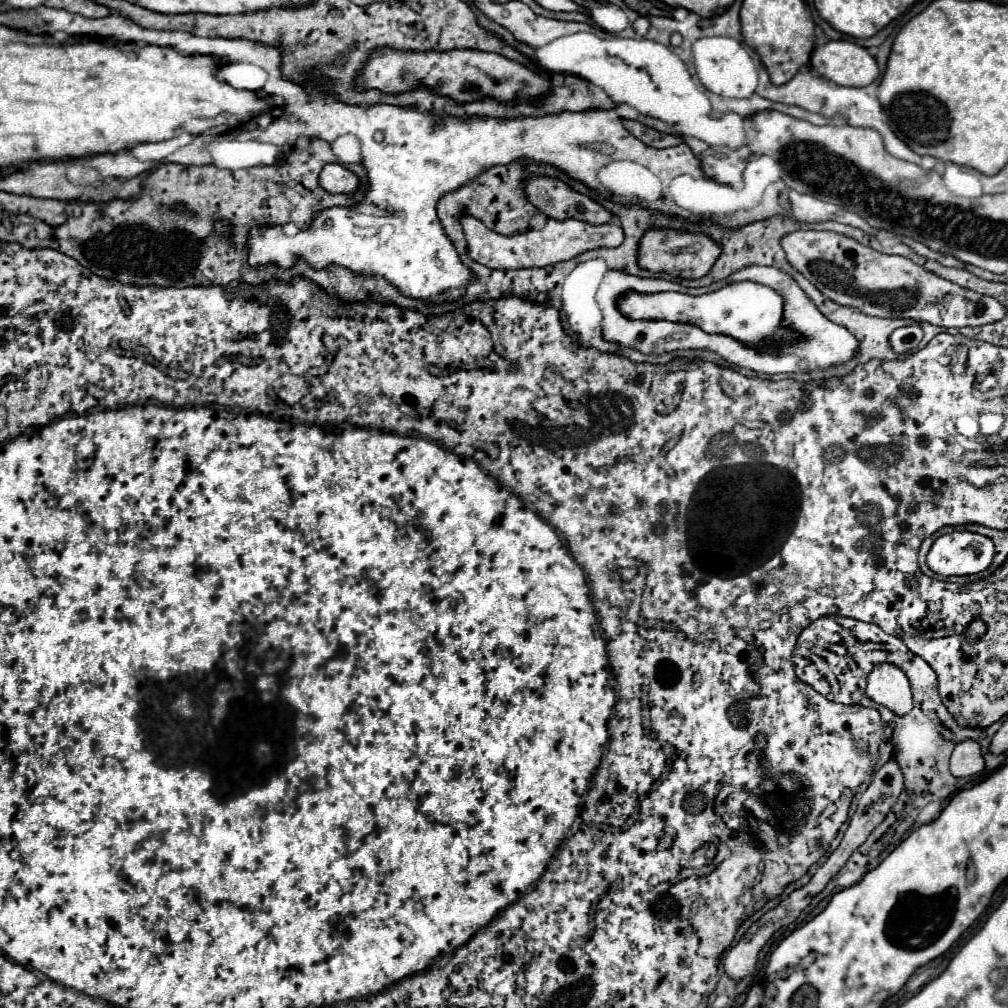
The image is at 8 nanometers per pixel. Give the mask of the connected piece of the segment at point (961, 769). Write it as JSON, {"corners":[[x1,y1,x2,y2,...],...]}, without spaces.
{"corners":[[966,738,954,746,952,758,950,758,950,772,956,778,972,776,984,770,984,758,980,744,972,738]]}

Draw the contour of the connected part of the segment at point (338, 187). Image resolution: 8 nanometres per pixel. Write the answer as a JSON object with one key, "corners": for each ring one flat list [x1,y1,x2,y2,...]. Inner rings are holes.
{"corners":[[326,164,320,174,320,186,332,194,350,194,358,188,358,178,340,164]]}

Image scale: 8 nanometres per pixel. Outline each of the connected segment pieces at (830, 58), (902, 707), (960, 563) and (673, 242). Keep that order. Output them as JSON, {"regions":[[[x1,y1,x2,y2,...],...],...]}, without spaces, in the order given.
{"regions":[[[830,40,818,46,810,64,818,74,840,86,868,86,880,74,870,52,848,40]],[[880,664,880,668,870,672,866,694,896,716,904,716,912,710,910,682,904,672,900,672,900,668,892,668,892,664]],[[972,532,940,536,928,552,926,564,940,576,970,576,986,570,994,556,990,538]],[[650,230,640,242,640,268,652,272,668,272,678,278,702,278,720,256,720,244,704,234,688,234,676,230]]]}

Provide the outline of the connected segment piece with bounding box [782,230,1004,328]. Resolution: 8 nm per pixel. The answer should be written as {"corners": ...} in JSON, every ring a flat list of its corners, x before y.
{"corners":[[800,230,784,236,782,248,786,250,788,262,816,284,824,296,868,316,912,318,942,328,982,326,1004,318,1004,306,996,298,956,288,952,282,926,272,904,256,880,254,842,234]]}

